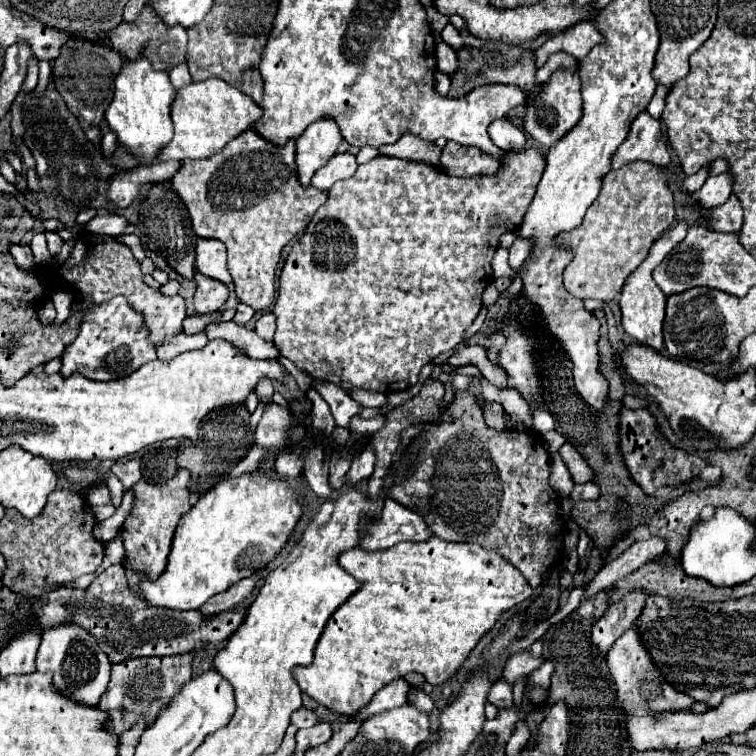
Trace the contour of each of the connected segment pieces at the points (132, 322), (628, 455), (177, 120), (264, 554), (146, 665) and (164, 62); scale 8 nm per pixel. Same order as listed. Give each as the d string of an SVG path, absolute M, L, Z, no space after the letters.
M114 297L100 305L90 305L86 309L86 317L80 325L80 335L74 345L70 345L62 355L62 375L68 377L72 373L80 373L94 381L112 381L122 379L140 369L146 361L156 359L156 347L150 345L148 333L142 327L142 315L138 315L124 297Z
M620 409L618 419L620 419L618 421L620 423L618 425L620 453L624 457L624 463L630 471L630 475L632 475L632 479L648 495L652 495L662 485L676 485L676 483L682 483L682 481L690 481L692 477L696 477L700 473L700 469L706 467L704 459L700 459L696 455L690 457L688 453L666 443L656 429L654 417L646 409Z
M210 77L202 83L190 83L184 89L178 89L174 105L172 105L172 121L174 121L174 137L160 153L160 161L166 159L204 159L220 153L234 137L252 129L254 123L262 117L262 107L246 97L234 85L226 85L218 77Z
M244 473L236 479L220 481L206 495L202 495L198 503L178 523L168 563L162 575L156 581L142 575L142 581L138 583L142 599L150 607L166 607L178 611L200 609L212 595L226 591L230 585L266 567L288 543L300 517L302 517L300 493L294 487L288 487L288 483L278 479L274 473Z
M174 655L174 657L138 657L128 659L124 663L112 665L112 677L102 701L98 701L98 709L108 715L106 731L110 733L124 733L132 727L138 717L146 717L146 723L152 725L158 713L170 705L178 689L192 679L192 657L194 655Z
M144 5L142 13L138 15L138 19L134 23L118 25L118 29L110 31L108 37L110 37L110 45L118 53L128 55L130 59L146 57L148 61L152 61L154 69L158 69L158 71L172 71L176 65L184 63L184 59L186 59L186 45L188 45L186 29L182 29L178 25L172 25L172 27L170 25L162 25L162 19L154 15L150 5Z

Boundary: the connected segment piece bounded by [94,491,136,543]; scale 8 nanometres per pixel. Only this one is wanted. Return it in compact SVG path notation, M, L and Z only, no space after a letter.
M126 491L124 497L122 497L120 507L116 509L116 513L114 513L110 519L106 519L106 521L96 523L96 527L94 527L94 535L96 535L96 539L102 541L102 543L114 539L114 537L120 533L120 529L122 529L126 517L130 515L134 503L136 503L136 495L134 495L134 491Z

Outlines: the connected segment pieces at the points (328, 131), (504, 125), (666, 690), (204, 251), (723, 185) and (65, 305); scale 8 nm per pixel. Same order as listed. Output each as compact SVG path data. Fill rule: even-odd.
M322 117L322 121L314 121L314 125L306 127L306 131L296 139L296 165L302 185L310 185L310 179L316 173L316 169L320 169L338 151L340 143L342 143L342 133L334 119Z
M506 117L502 119L496 119L492 125L490 125L490 139L494 141L494 145L498 145L500 149L504 149L506 153L508 151L522 151L526 149L526 135L522 129L518 129L516 125L512 125Z
M634 625L612 645L612 649L606 655L606 663L612 675L612 681L616 685L616 697L618 703L622 705L624 711L632 715L652 715L652 713L662 713L662 711L682 711L690 709L694 699L686 697L684 693L678 693L668 687L668 683L662 679L660 671L654 667L652 659L648 657L646 649L642 647L638 639L638 631Z
M198 237L196 241L196 271L216 281L230 283L232 277L226 269L226 247L222 241Z
M726 173L716 175L716 177L708 177L706 183L702 185L700 193L688 193L688 201L698 203L704 209L722 205L722 201L726 201L726 197L730 197L732 193L732 183L730 177Z
M68 289L56 290L52 296L52 302L57 315L53 321L55 325L61 325L66 321L70 313L70 306L73 302L74 294Z

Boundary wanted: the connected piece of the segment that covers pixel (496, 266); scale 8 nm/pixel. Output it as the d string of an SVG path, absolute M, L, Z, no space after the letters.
M498 249L496 251L496 255L494 255L494 259L492 259L492 269L494 269L494 275L496 277L516 277L518 275L518 271L516 269L512 269L510 265L508 265L508 257L506 257L506 251L502 253L504 249Z

